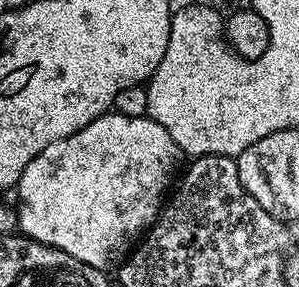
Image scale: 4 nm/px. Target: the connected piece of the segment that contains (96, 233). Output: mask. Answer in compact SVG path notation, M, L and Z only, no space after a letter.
M111 111L97 117L76 135L48 143L48 147L44 147L28 167L24 167L24 175L20 175L16 186L21 236L56 247L72 255L72 259L88 263L88 267L113 270L129 258L143 234L158 220L179 172L178 157L180 150L176 139L172 139L172 135L168 135L168 131L148 115L129 117Z

